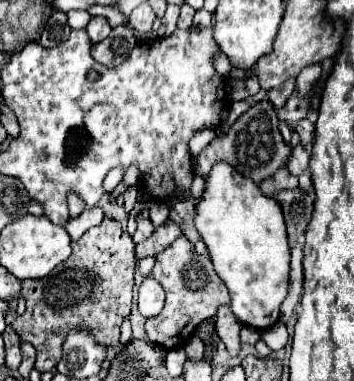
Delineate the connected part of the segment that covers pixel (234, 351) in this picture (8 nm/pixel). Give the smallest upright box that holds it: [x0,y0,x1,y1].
[216,305,242,357]

